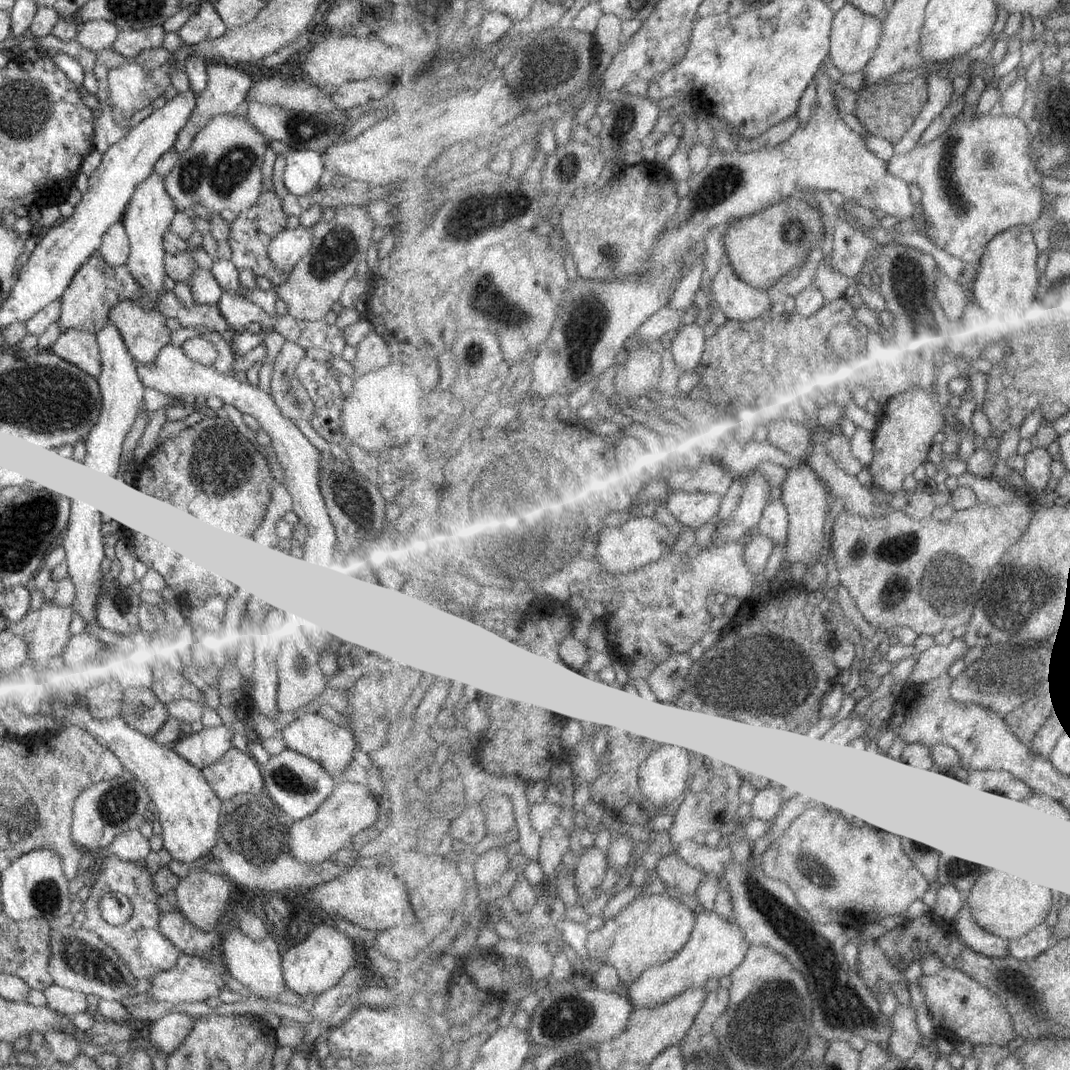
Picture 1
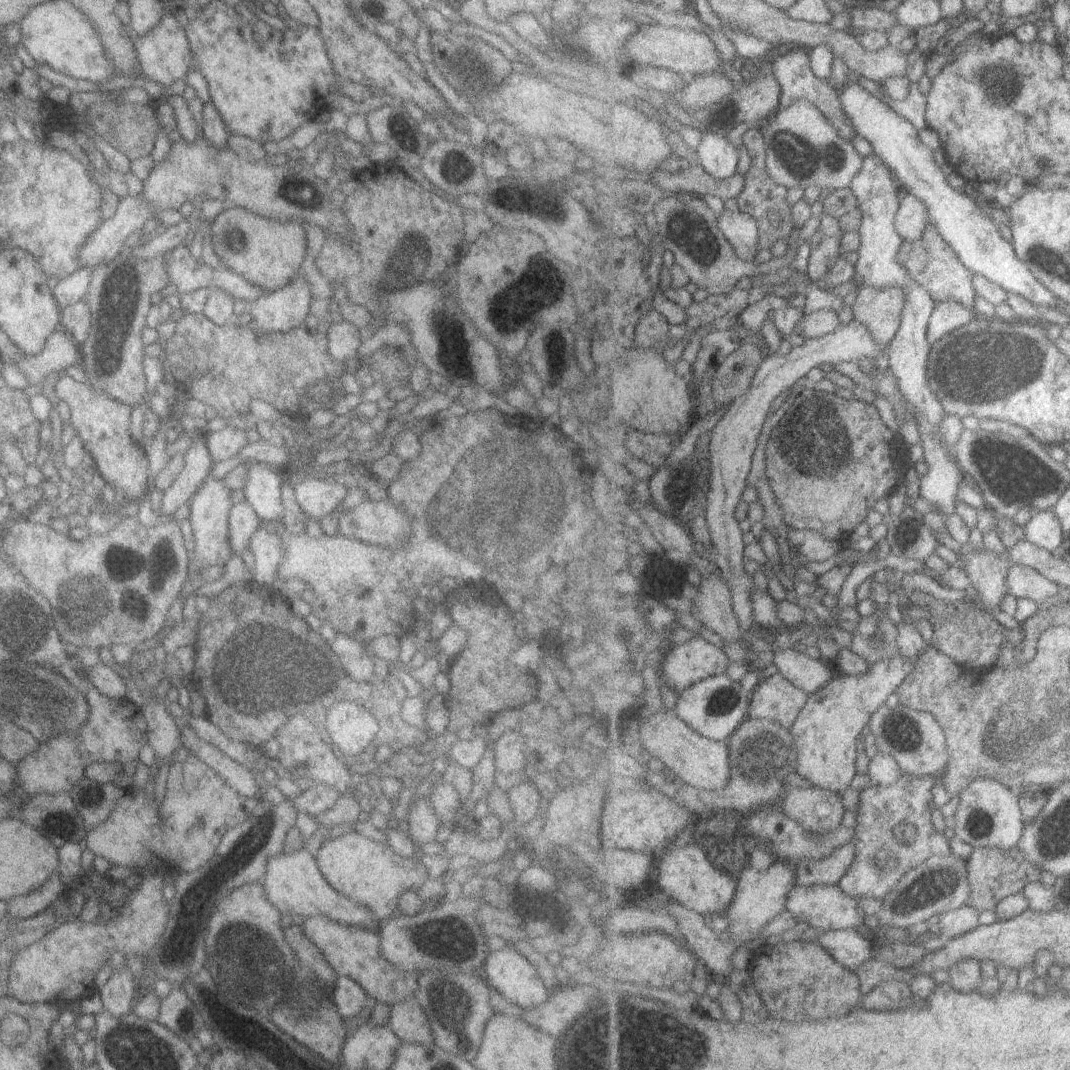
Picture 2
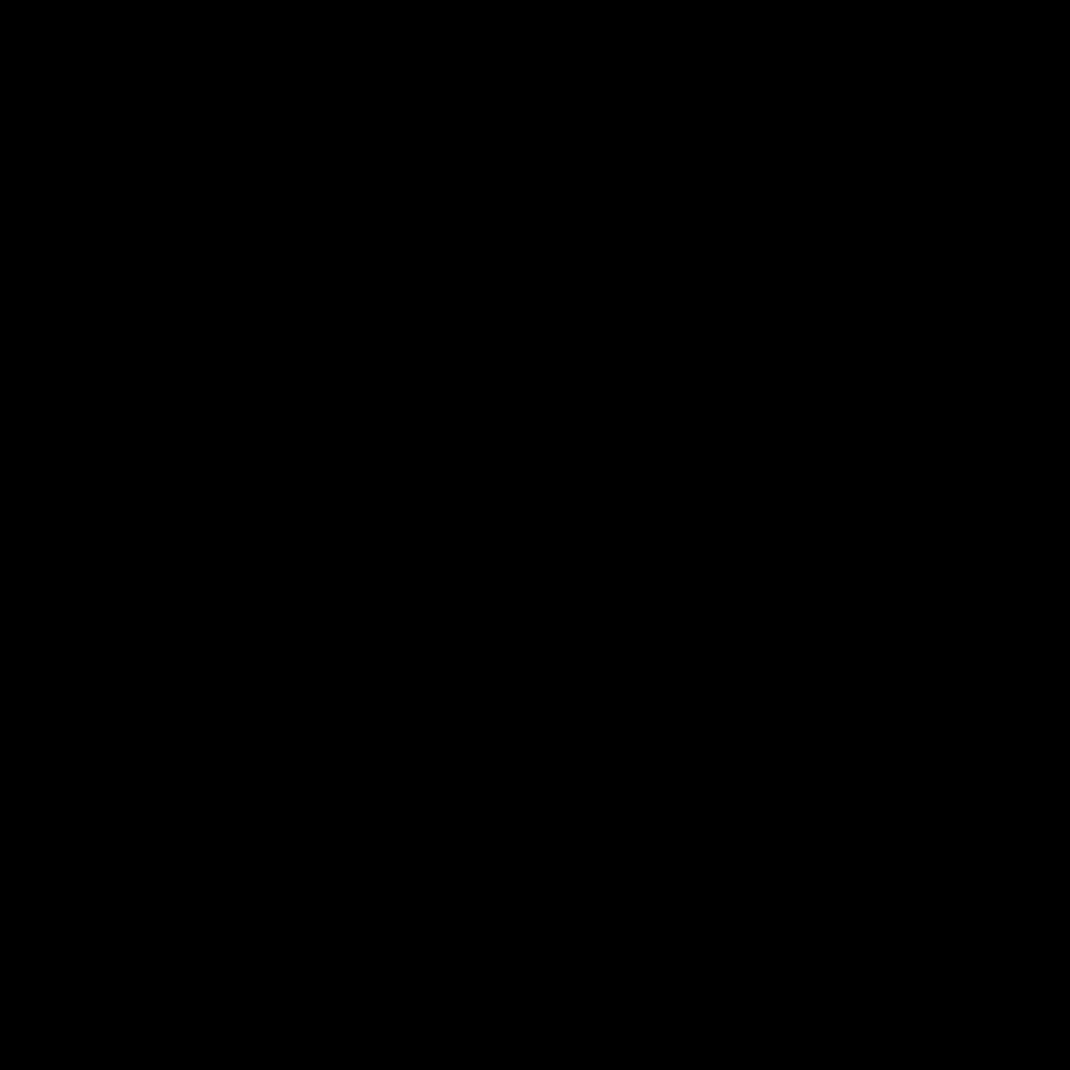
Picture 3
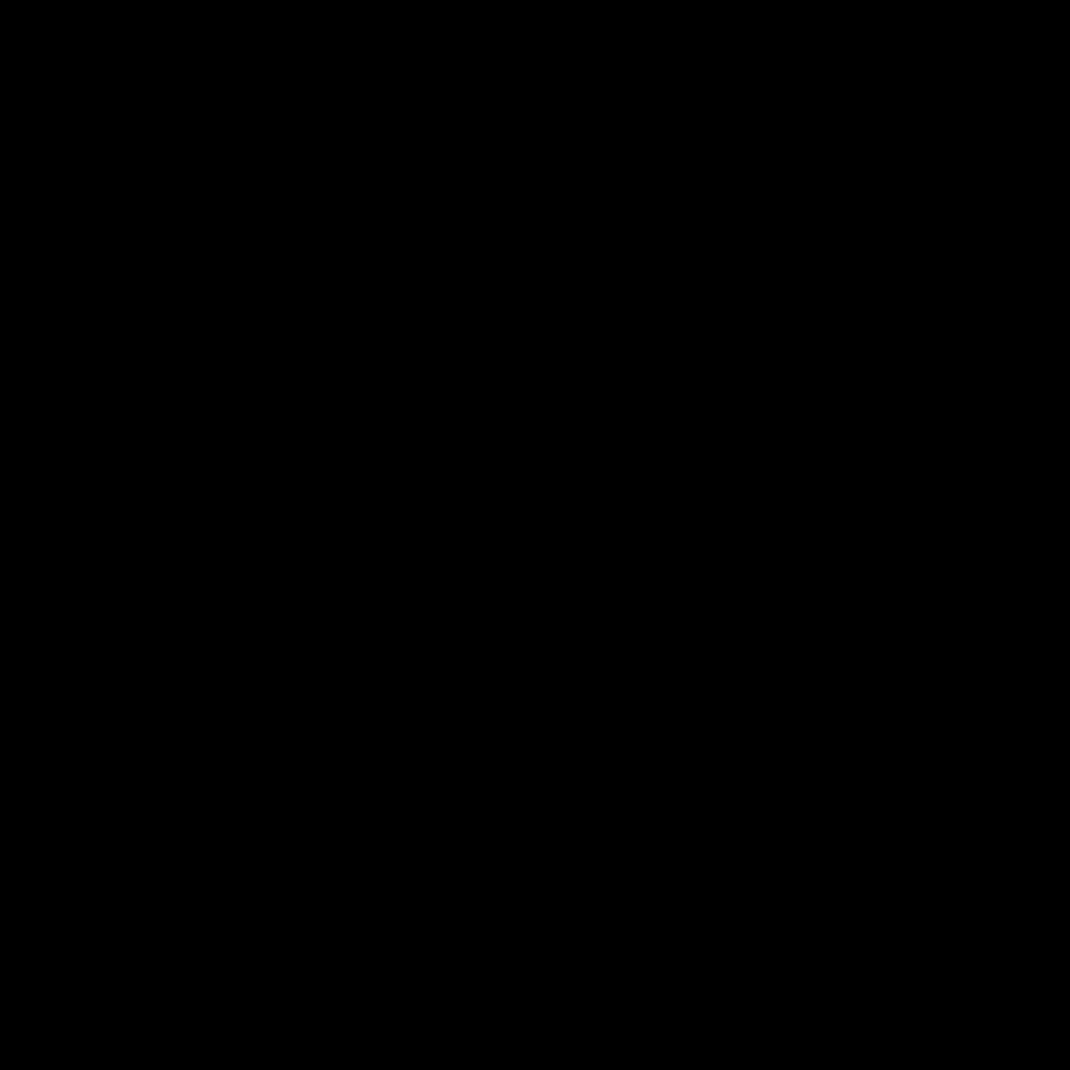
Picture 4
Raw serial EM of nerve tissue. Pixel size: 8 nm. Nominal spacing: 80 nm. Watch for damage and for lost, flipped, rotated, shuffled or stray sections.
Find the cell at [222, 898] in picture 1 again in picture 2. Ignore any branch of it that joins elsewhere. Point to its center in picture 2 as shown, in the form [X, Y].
[818, 811]

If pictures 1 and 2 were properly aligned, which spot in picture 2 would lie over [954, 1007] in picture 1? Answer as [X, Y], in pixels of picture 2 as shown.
[68, 965]

